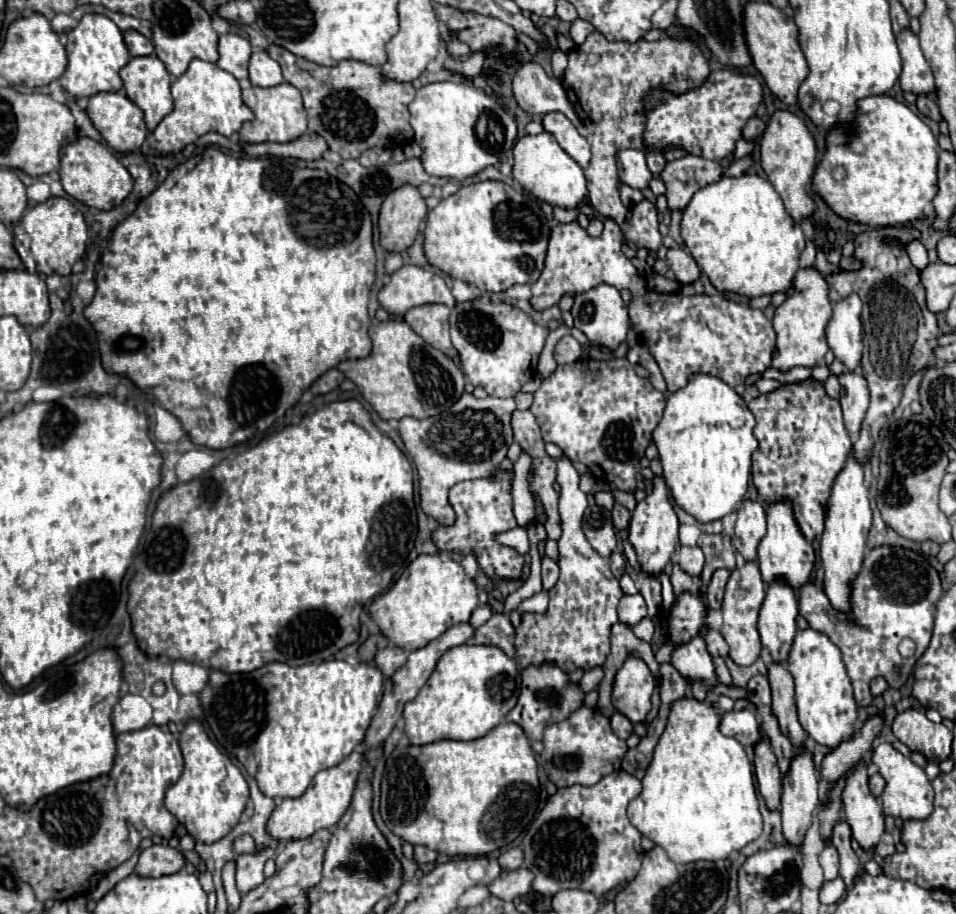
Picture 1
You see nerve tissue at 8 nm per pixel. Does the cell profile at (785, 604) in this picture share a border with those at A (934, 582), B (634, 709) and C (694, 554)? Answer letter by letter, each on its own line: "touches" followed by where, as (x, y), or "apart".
A: touches (797, 603)
B: apart
C: apart

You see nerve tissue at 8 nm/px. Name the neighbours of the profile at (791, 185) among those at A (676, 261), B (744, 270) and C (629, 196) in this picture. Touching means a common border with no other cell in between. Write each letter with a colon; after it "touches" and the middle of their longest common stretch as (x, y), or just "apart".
A: apart
B: touches (780, 198)
C: apart

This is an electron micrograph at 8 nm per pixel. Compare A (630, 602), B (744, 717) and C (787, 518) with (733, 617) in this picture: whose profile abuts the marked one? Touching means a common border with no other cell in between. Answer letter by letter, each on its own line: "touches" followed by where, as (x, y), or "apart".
A: apart
B: apart
C: touches (760, 573)

